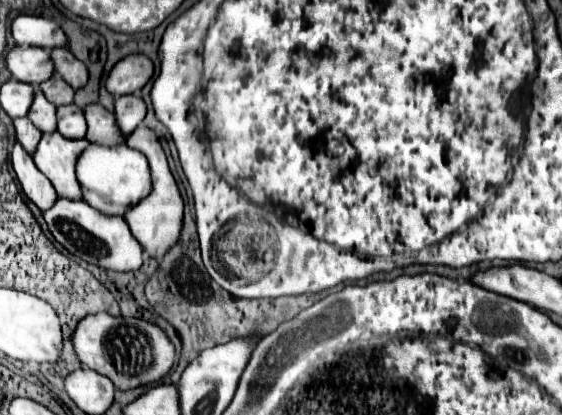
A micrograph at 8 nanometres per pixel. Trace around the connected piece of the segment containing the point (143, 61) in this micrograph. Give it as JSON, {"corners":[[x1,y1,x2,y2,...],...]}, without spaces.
{"corners":[[129,54,121,58,107,78,107,90,119,98,141,90,153,76,153,62,145,54]]}

